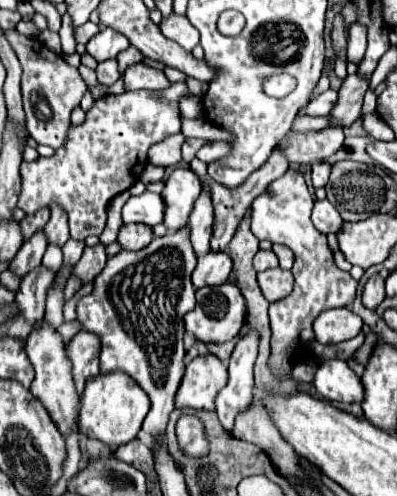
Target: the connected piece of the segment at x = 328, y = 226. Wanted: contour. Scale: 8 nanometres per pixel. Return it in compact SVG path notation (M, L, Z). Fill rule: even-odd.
M325 199L325 201L315 201L315 207L313 207L313 225L319 233L327 235L327 233L337 233L343 225L343 219L339 215L339 211Z

